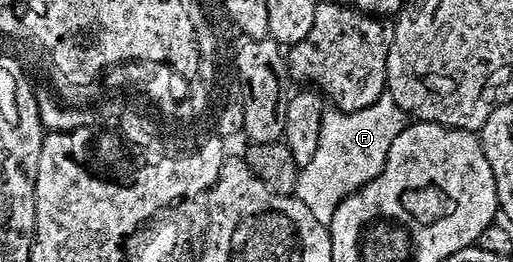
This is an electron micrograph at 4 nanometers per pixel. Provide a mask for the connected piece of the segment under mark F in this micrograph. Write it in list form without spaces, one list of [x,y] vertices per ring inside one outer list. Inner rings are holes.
[[[389,95],[379,97],[377,103],[361,111],[324,112],[317,149],[308,165],[300,168],[294,191],[294,196],[305,203],[305,207],[309,207],[313,219],[328,226],[333,219],[333,211],[337,211],[339,204],[383,170],[389,147],[393,147],[393,139],[401,135],[404,124],[403,109],[397,107],[397,103]]]

